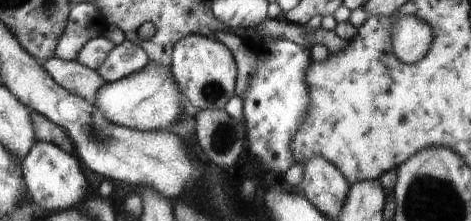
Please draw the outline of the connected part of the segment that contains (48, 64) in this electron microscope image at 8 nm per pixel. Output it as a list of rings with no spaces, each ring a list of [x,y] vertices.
[[[50,58],[45,61],[44,68],[60,87],[87,100],[89,104],[95,102],[97,93],[105,83],[96,70],[84,67],[76,60]]]

